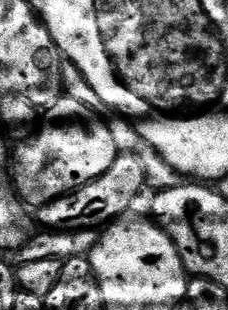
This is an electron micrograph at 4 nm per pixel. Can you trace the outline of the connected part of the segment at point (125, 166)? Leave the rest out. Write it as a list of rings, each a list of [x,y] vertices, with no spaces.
[[[119,152],[118,157],[108,167],[104,175],[100,175],[92,183],[80,187],[67,197],[57,197],[52,203],[37,206],[38,221],[43,230],[59,233],[75,233],[78,229],[98,229],[121,218],[122,213],[138,197],[138,192],[148,185],[148,169],[134,153]]]

